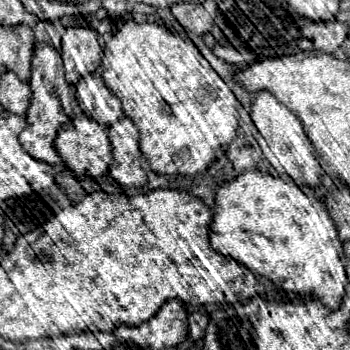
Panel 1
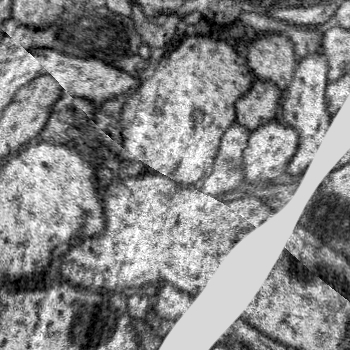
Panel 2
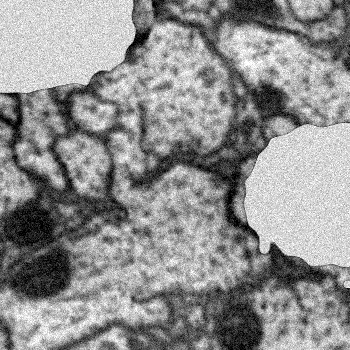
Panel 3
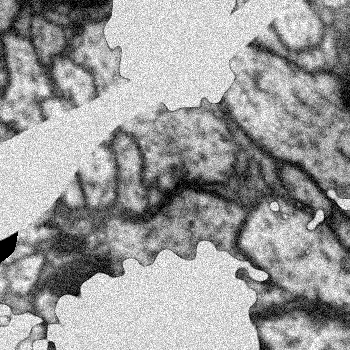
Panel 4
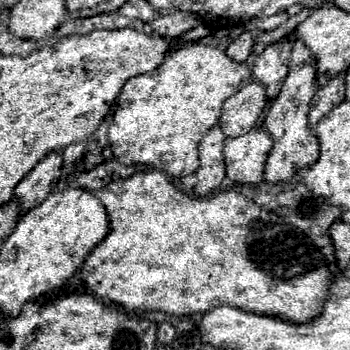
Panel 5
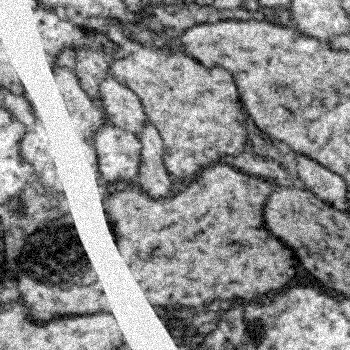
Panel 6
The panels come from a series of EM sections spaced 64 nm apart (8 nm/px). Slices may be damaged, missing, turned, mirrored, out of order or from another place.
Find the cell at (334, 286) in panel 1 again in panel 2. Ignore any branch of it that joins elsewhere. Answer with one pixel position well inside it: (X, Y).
(51, 193)

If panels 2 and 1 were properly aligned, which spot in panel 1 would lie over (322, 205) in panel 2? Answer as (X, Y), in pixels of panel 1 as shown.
(45, 197)

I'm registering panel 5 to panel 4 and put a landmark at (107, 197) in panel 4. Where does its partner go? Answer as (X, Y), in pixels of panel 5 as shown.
(240, 173)

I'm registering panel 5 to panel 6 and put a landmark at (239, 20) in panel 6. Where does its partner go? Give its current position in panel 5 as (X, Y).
(119, 26)

